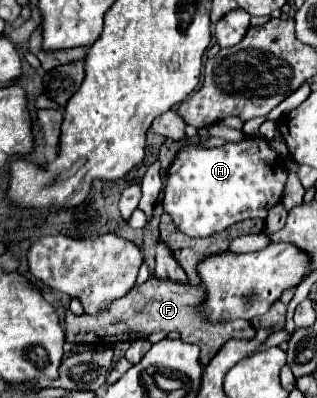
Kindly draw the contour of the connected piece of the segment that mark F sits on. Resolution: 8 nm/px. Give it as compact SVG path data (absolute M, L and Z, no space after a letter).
M151 277L141 287L133 287L131 293L127 293L123 299L117 299L101 311L97 317L91 315L73 315L67 311L65 319L65 335L69 343L87 343L87 345L115 345L117 341L133 341L133 339L147 339L151 343L157 343L159 339L167 337L171 331L179 331L181 339L185 343L195 343L201 347L199 361L201 365L207 365L217 351L229 341L229 339L253 339L255 329L249 321L233 321L233 323L211 323L205 317L199 315L201 297L205 297L203 287L193 285L181 285L175 281L161 281L157 277Z

